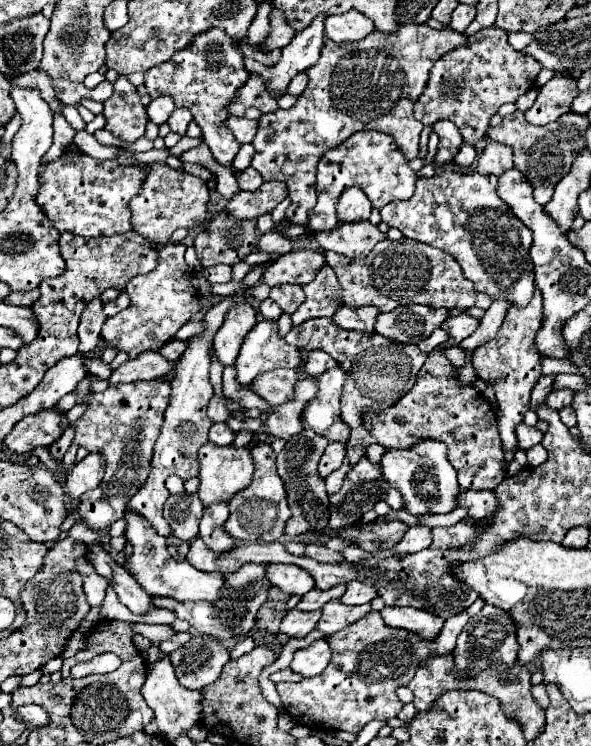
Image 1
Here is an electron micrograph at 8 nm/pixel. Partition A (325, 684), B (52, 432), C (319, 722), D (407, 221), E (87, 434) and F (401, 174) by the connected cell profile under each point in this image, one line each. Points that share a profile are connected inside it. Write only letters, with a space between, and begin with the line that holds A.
A C
B
D
E
F

